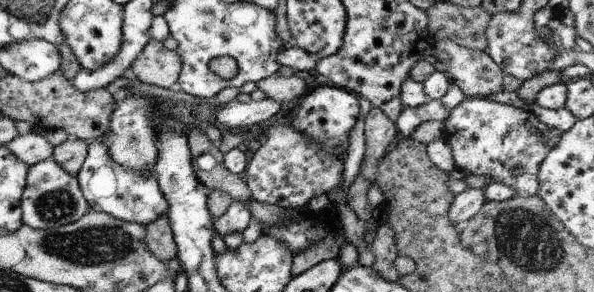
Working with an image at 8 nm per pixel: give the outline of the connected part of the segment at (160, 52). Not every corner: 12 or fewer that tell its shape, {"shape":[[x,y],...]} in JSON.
{"shape":[[150,39],[130,76],[141,83],[176,86],[180,57]]}

